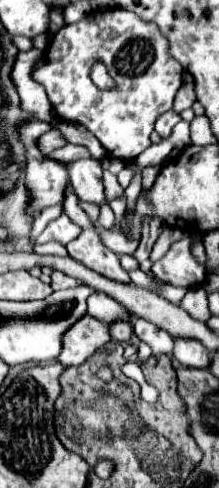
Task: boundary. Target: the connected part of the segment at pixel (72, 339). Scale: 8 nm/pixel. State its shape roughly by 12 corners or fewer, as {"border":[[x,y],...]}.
{"border":[[86,314],[64,334],[62,366],[80,366],[110,340]]}

